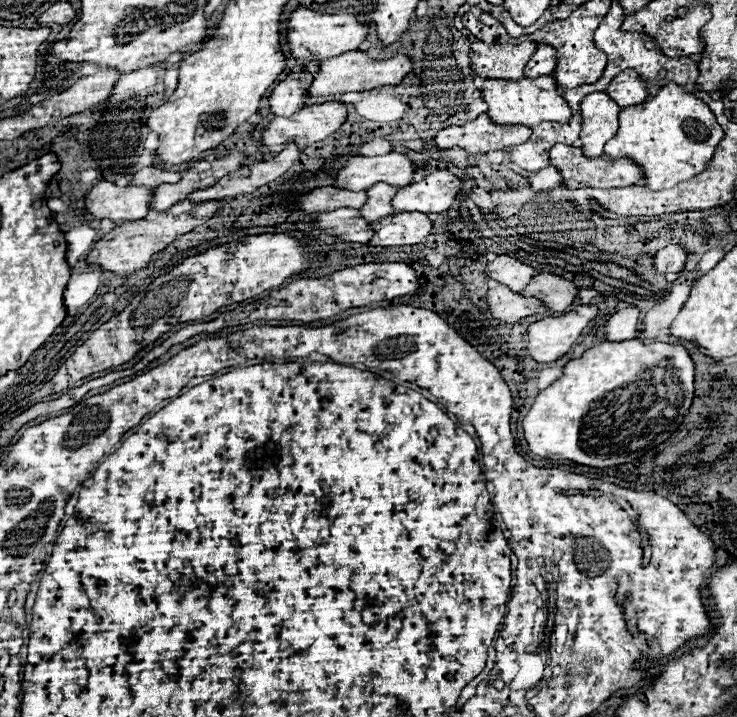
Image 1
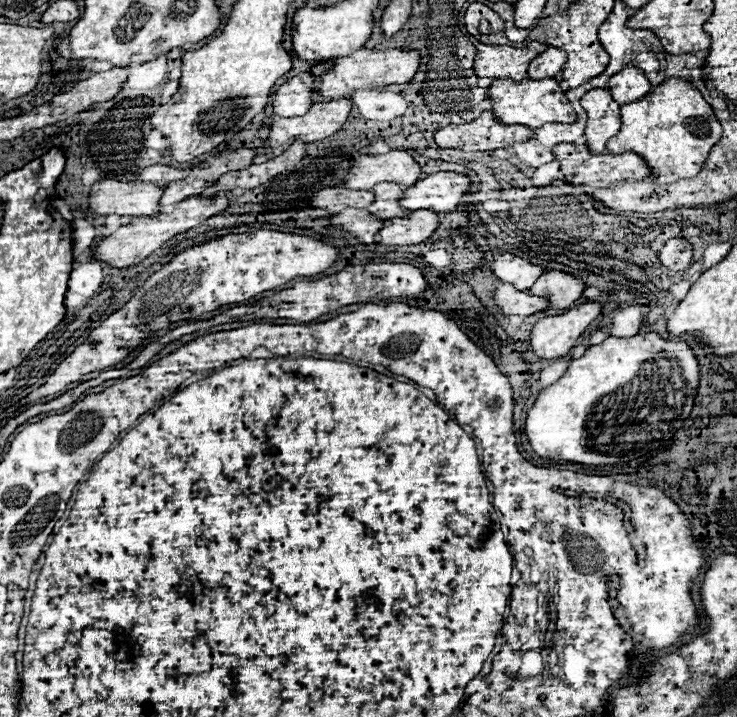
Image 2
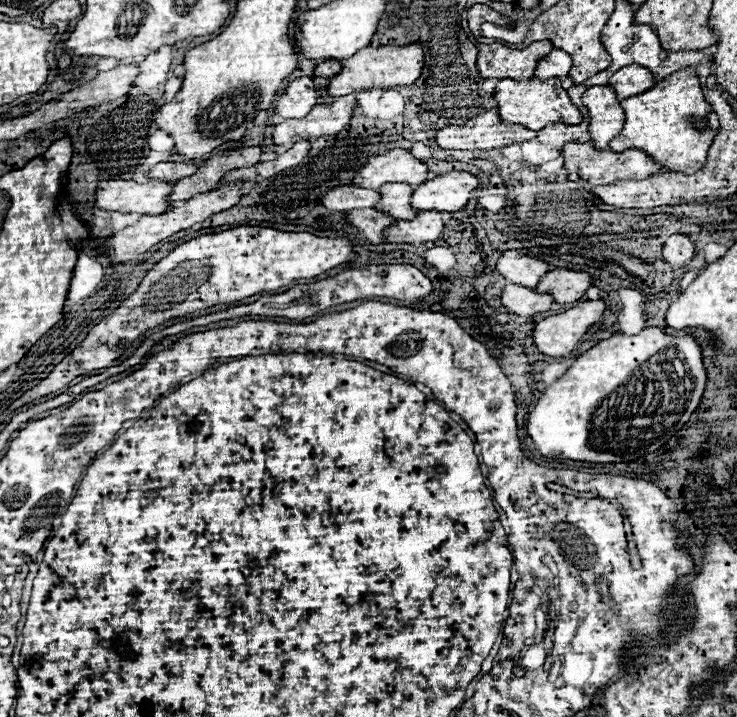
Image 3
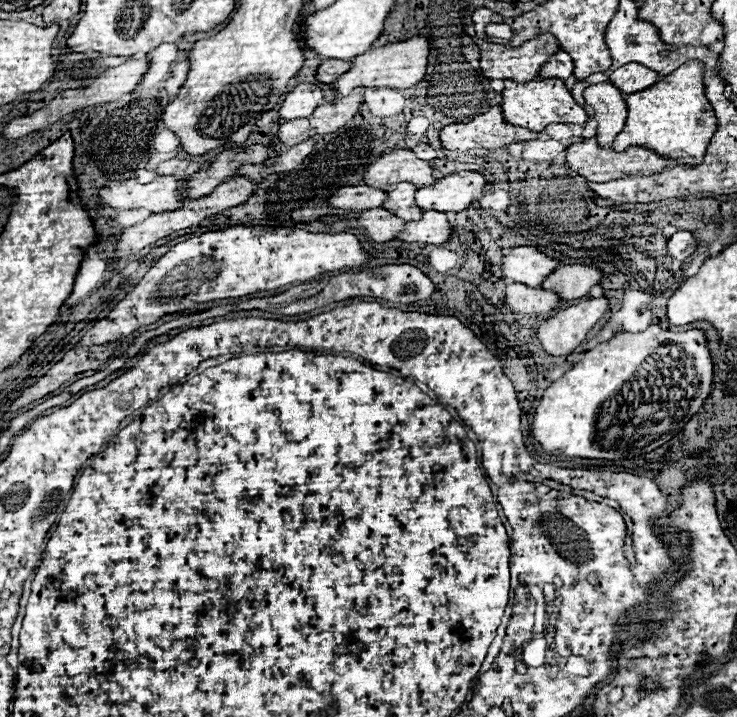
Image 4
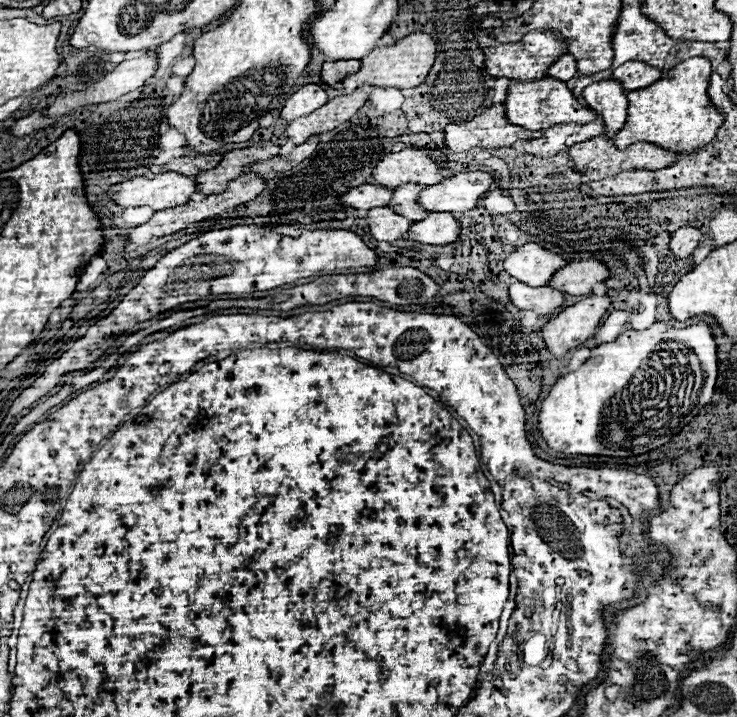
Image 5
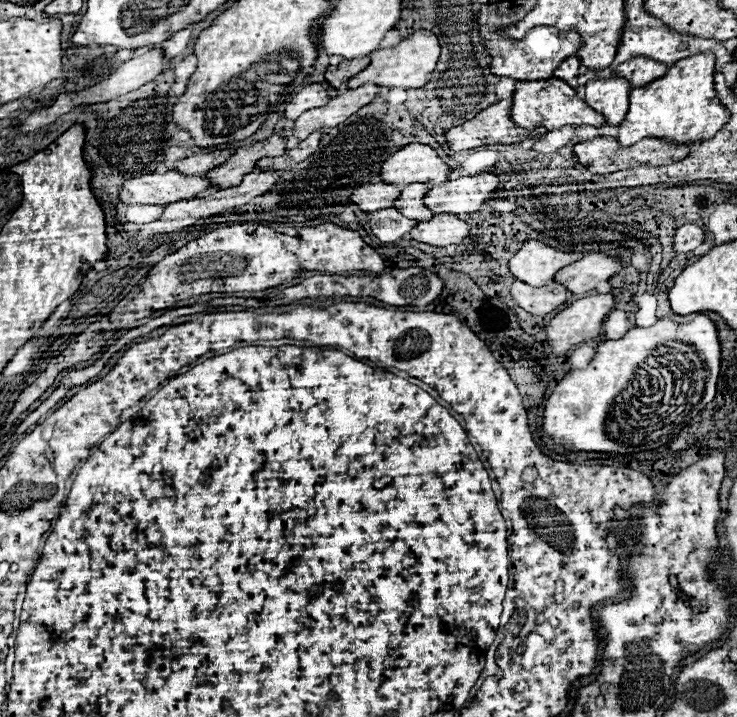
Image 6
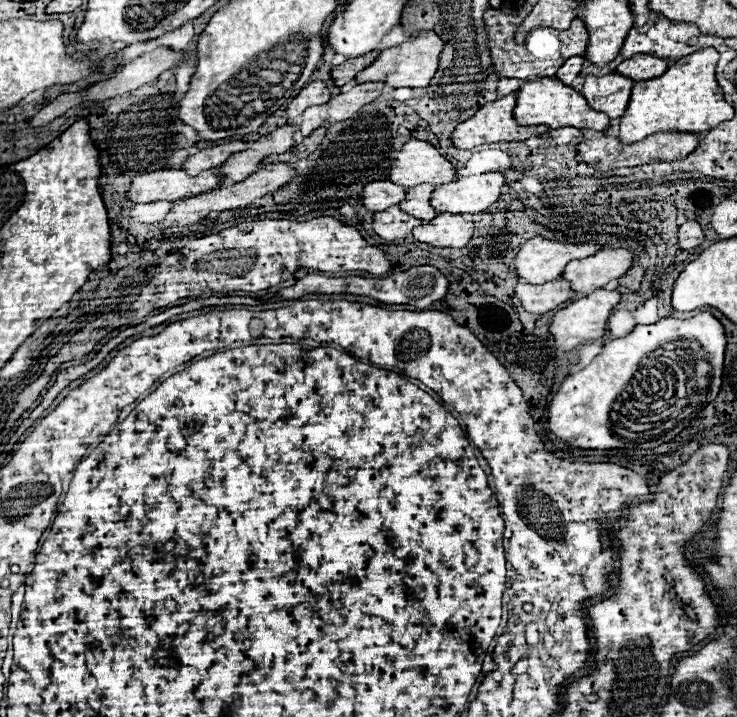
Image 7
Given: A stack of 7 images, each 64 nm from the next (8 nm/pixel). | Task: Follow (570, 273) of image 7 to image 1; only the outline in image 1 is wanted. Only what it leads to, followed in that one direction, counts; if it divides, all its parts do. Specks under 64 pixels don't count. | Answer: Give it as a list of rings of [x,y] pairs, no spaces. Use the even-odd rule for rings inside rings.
[[[542,272],[536,278],[532,278],[532,282],[520,294],[540,298],[544,302],[544,306],[552,312],[564,312],[576,300],[578,288],[574,282],[570,282],[558,274]]]

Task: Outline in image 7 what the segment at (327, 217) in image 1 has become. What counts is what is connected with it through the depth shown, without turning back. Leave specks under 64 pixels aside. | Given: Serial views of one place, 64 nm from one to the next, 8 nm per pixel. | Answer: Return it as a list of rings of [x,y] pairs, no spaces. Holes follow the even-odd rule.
[[[392,206],[392,210],[384,210],[380,214],[374,214],[374,230],[384,240],[406,238],[422,222],[424,220],[418,220],[418,218],[412,218],[410,214],[404,214],[398,206]]]

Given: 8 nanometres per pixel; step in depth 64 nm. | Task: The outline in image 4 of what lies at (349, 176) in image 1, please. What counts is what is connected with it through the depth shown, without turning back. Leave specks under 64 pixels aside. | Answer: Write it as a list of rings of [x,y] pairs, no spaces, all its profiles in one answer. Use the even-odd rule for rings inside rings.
[[[402,148],[376,158],[364,172],[364,182],[372,188],[384,188],[400,182],[412,182],[422,188],[436,182],[432,172],[434,168],[426,160],[416,158],[414,150]]]

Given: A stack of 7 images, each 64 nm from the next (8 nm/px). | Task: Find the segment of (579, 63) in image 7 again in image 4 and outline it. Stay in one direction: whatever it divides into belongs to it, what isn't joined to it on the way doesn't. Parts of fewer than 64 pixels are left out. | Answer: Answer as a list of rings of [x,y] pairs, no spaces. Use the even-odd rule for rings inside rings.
[[[560,50],[560,54],[556,54],[556,58],[552,58],[552,62],[548,62],[548,66],[544,66],[544,70],[540,72],[540,78],[560,78],[560,80],[568,80],[574,72],[574,64],[572,58]]]

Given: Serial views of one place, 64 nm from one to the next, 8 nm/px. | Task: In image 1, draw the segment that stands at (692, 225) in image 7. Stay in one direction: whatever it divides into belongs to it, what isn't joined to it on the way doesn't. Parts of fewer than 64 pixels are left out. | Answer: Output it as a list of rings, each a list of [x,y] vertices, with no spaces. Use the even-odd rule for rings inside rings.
[[[670,244],[666,248],[662,248],[656,256],[654,256],[654,266],[660,274],[678,274],[684,270],[686,260],[688,260],[688,252],[684,246],[680,244]]]

